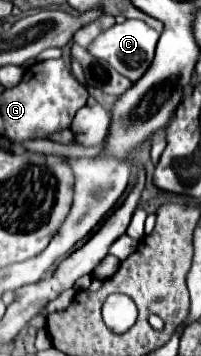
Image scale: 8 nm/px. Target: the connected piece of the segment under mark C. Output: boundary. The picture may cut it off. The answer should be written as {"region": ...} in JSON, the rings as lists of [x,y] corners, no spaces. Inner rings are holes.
{"region":[[[127,19],[123,23],[113,25],[111,29],[103,31],[89,47],[87,51],[97,57],[97,59],[105,59],[113,69],[117,69],[121,75],[125,75],[129,81],[139,81],[139,77],[145,75],[145,71],[149,69],[153,55],[155,55],[155,45],[157,45],[159,33],[155,29],[151,29],[145,21],[141,19]]]}

